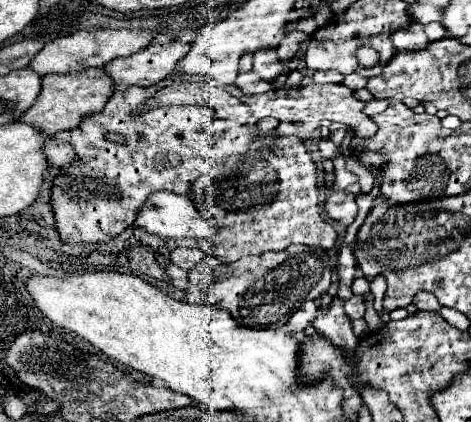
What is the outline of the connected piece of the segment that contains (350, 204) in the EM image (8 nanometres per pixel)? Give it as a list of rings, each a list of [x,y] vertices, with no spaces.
[[[341,190],[341,192],[333,192],[327,200],[325,200],[325,208],[329,218],[349,226],[355,216],[357,216],[357,204],[355,204],[355,196]]]

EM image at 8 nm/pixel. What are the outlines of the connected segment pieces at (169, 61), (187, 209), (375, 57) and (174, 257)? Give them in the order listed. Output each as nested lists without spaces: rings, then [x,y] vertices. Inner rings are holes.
[[[153,42],[137,54],[115,58],[113,62],[109,62],[109,66],[105,66],[105,70],[107,74],[111,74],[117,86],[155,86],[157,82],[179,70],[179,62],[189,48],[189,44],[181,42]]]
[[[157,192],[137,214],[135,226],[161,238],[209,238],[217,234],[215,220],[201,218],[189,196]]]
[[[363,46],[356,52],[361,65],[371,67],[379,63],[379,55],[371,46]]]
[[[175,248],[171,252],[171,262],[177,264],[179,268],[183,268],[183,270],[191,270],[203,258],[205,258],[205,254],[197,248]]]

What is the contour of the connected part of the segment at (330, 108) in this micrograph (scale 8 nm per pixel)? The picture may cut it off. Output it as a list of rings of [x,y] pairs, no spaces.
[[[311,84],[307,88],[273,88],[267,94],[247,98],[247,106],[255,110],[255,118],[273,116],[281,122],[308,124],[312,132],[319,128],[321,120],[339,122],[353,130],[361,138],[371,138],[377,132],[377,124],[363,112],[365,102],[355,98],[355,92],[345,84]]]

